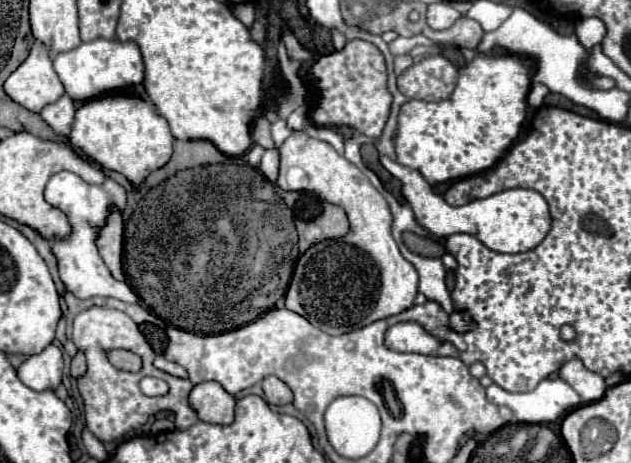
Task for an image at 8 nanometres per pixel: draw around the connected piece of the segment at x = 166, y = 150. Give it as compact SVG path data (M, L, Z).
M113 93L83 103L75 111L73 129L69 135L71 147L81 149L89 159L99 163L103 169L125 175L133 191L137 191L153 171L161 169L171 159L173 141L175 137L169 133L167 121L155 113L151 101L133 97L129 93L119 93L117 101Z

